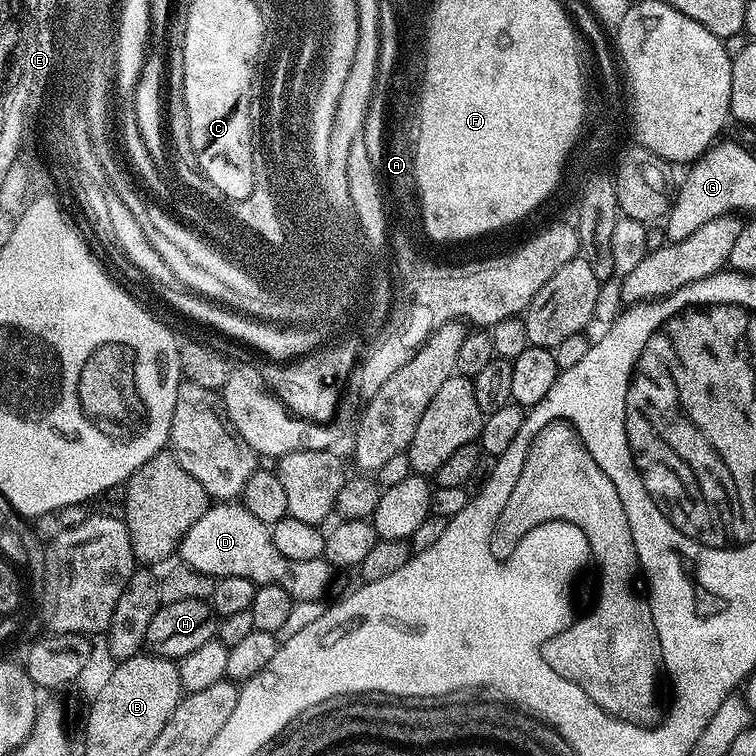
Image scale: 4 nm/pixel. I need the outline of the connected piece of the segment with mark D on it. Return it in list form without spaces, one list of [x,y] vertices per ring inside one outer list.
[[[216,502],[209,506],[202,518],[190,526],[179,546],[178,556],[184,559],[181,561],[187,567],[213,578],[237,576],[250,578],[250,582],[257,586],[282,586],[293,601],[323,601],[334,575],[332,565],[323,558],[298,562],[282,555],[274,547],[270,525],[254,518],[254,514],[250,514],[240,502]]]

